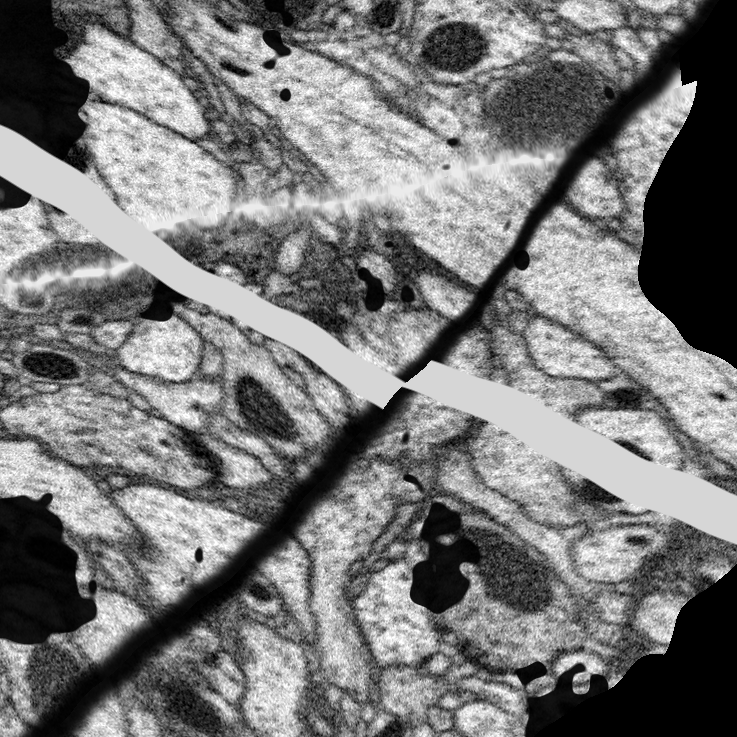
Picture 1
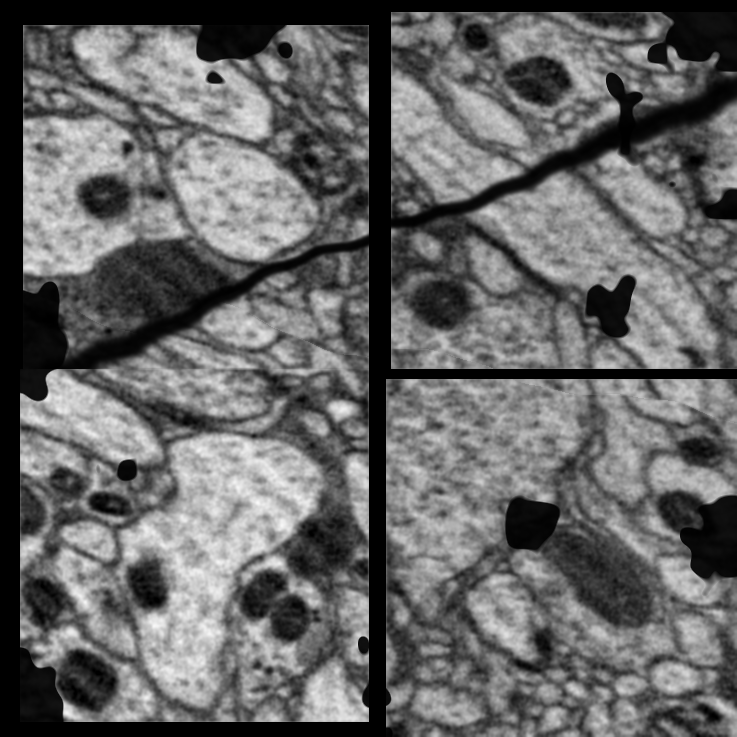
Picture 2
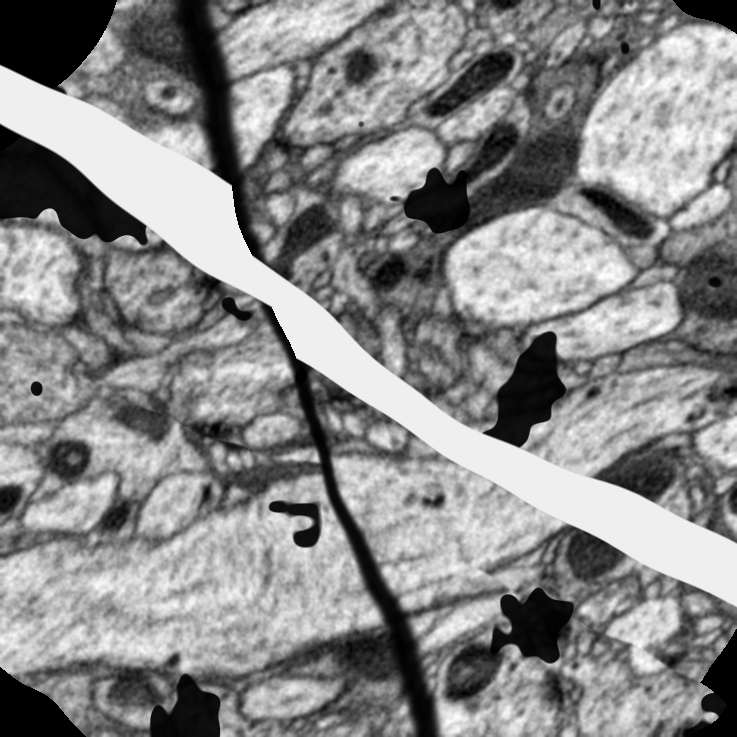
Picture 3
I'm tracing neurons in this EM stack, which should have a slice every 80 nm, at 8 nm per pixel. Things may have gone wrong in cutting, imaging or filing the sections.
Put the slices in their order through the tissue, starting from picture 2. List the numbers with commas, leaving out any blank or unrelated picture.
2, 1, 3

